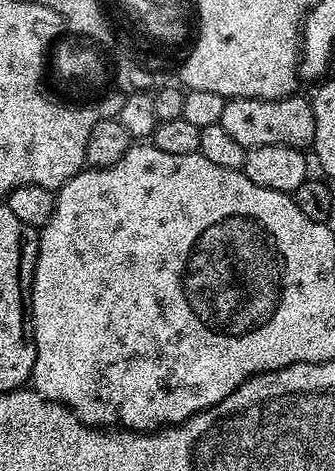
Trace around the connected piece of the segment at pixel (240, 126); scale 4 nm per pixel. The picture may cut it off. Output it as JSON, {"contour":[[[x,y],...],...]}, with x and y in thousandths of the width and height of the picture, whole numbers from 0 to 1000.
{"contour":[[[872,200],[836,212],[770,212],[767,208],[687,208],[672,234],[660,234],[654,263],[672,268],[704,301],[725,314],[848,306],[896,318],[940,304],[940,251],[925,210],[904,200]]]}

